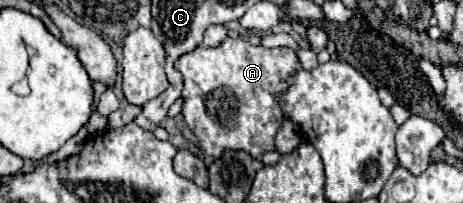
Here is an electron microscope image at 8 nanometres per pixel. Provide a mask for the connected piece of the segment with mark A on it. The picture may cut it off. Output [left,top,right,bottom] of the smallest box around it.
[176,37,300,159]

